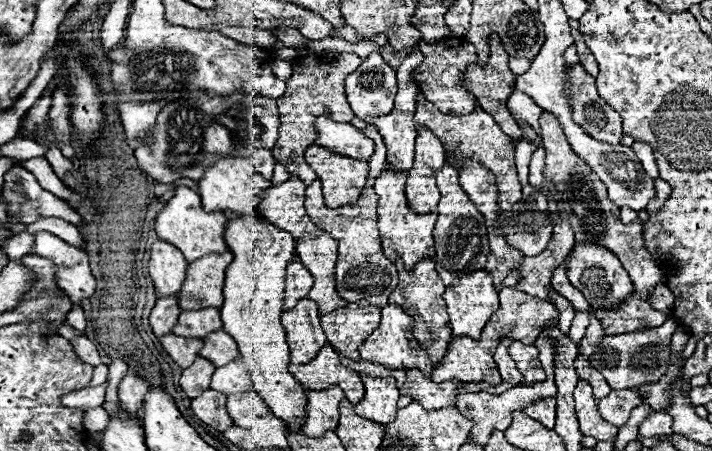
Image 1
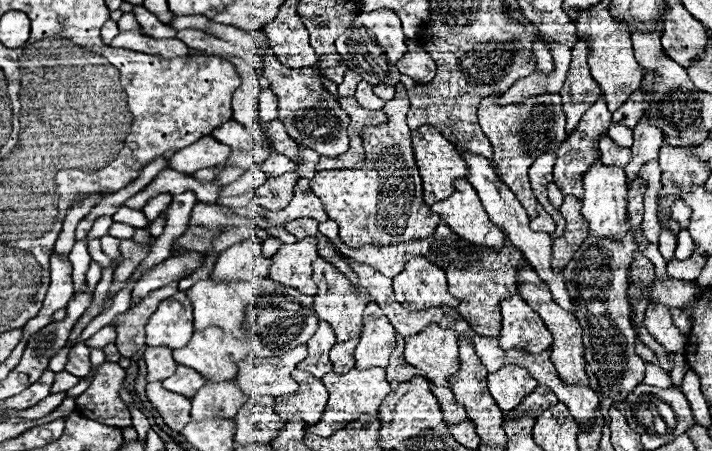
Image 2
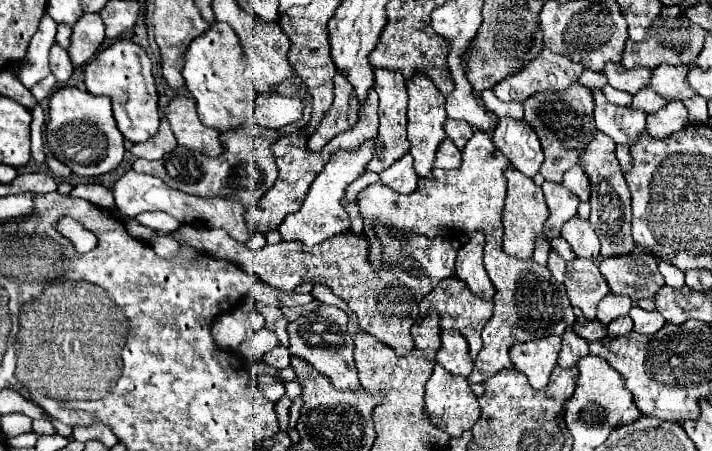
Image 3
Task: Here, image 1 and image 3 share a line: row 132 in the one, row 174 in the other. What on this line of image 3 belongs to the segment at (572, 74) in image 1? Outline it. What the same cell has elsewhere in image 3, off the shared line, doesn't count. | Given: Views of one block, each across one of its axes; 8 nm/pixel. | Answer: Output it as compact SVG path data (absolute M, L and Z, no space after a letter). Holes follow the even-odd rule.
M598 132L596 138L588 144L586 152L580 156L580 166L588 174L590 186L592 186L592 192L590 192L592 212L590 212L588 220L594 226L594 232L598 234L598 238L602 242L600 256L606 258L606 256L620 256L620 254L634 252L636 244L634 244L632 232L630 232L630 220L632 220L630 190L628 190L628 184L620 170L620 164L616 160L614 142L608 136L604 136L602 132Z

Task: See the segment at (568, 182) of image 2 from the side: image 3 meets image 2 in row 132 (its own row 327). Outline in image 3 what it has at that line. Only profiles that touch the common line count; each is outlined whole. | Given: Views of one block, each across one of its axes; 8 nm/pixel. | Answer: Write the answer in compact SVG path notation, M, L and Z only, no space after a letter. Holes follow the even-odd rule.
M582 312L576 314L576 322L574 322L572 328L574 328L574 332L576 332L578 336L582 336L582 338L588 340L588 342L602 340L604 336L608 336L608 330L606 330L604 324L600 324L598 320L586 320L586 318L582 316Z

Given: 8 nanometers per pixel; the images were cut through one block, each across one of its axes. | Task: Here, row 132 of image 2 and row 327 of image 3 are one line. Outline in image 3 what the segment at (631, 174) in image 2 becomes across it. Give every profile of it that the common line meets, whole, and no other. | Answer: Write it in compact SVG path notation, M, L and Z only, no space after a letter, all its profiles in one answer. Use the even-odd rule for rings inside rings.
M634 306L630 310L630 318L634 320L634 330L640 332L640 334L652 334L652 332L658 332L658 328L662 328L666 324L666 320L662 320L662 316L652 310L652 312L646 312L638 306Z

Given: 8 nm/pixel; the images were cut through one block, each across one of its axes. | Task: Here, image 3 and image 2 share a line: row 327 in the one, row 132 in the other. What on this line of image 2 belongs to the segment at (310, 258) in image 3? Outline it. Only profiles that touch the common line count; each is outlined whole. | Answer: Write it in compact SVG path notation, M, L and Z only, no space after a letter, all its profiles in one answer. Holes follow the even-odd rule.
M402 84L396 86L396 96L390 102L385 102L383 111L388 116L386 124L366 126L362 130L366 150L362 168L320 170L310 180L310 188L322 200L328 218L338 222L340 240L352 248L364 244L394 246L428 238L434 234L440 222L440 218L430 212L422 198L422 178L414 160L412 130L406 124L408 94Z

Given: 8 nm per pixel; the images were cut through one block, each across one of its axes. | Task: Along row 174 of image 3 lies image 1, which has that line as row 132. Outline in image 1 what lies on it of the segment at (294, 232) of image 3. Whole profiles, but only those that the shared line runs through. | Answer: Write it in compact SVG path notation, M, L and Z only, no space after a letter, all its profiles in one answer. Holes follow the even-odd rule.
M318 116L316 130L318 130L318 138L314 144L328 148L334 154L338 152L348 158L368 160L370 154L374 152L374 142L348 122L334 122L326 116Z

